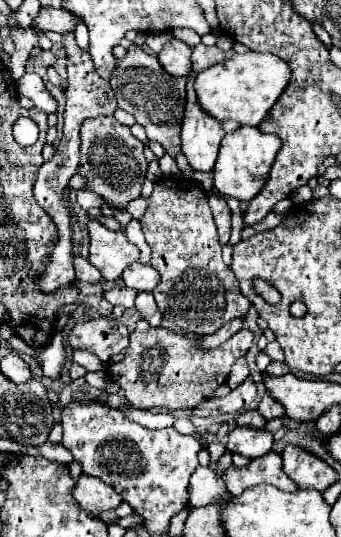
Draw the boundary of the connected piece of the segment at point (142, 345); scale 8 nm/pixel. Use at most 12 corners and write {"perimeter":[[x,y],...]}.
{"perimeter":[[140,319],[108,371],[132,407],[214,397],[254,333],[222,347]]}

